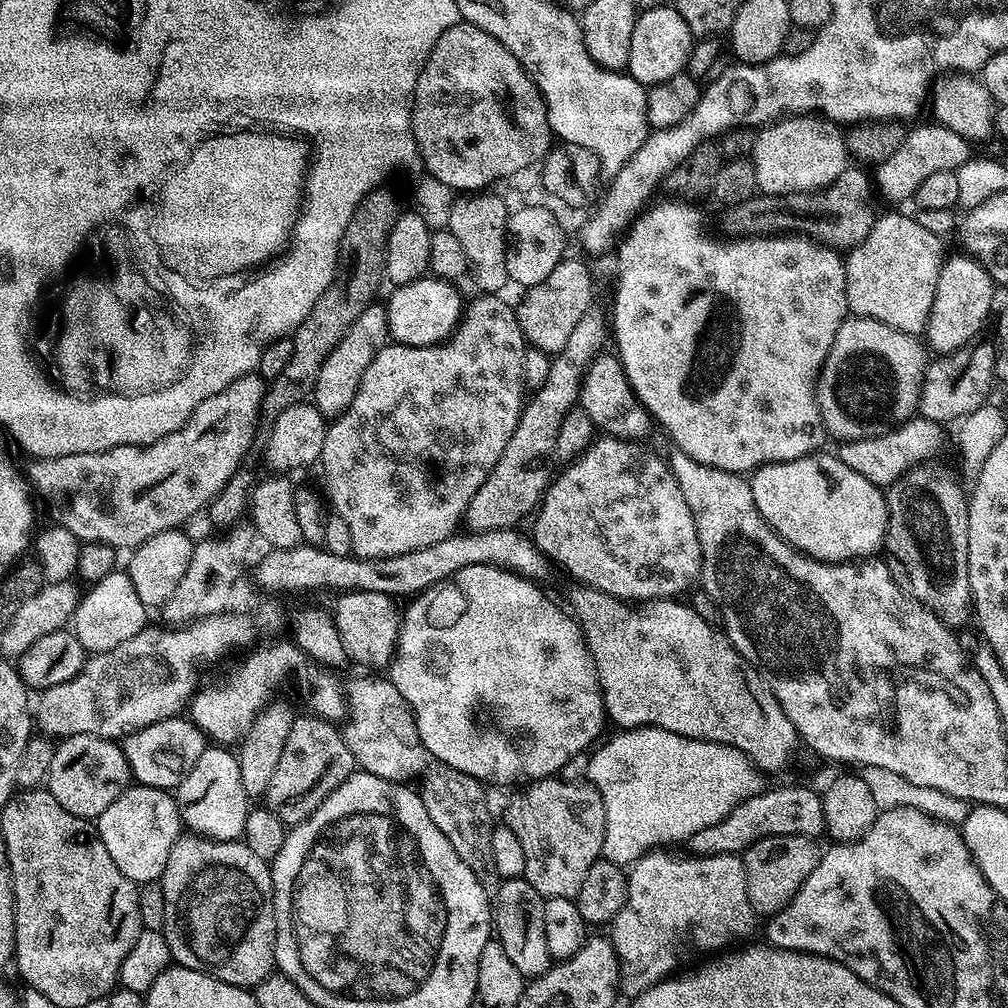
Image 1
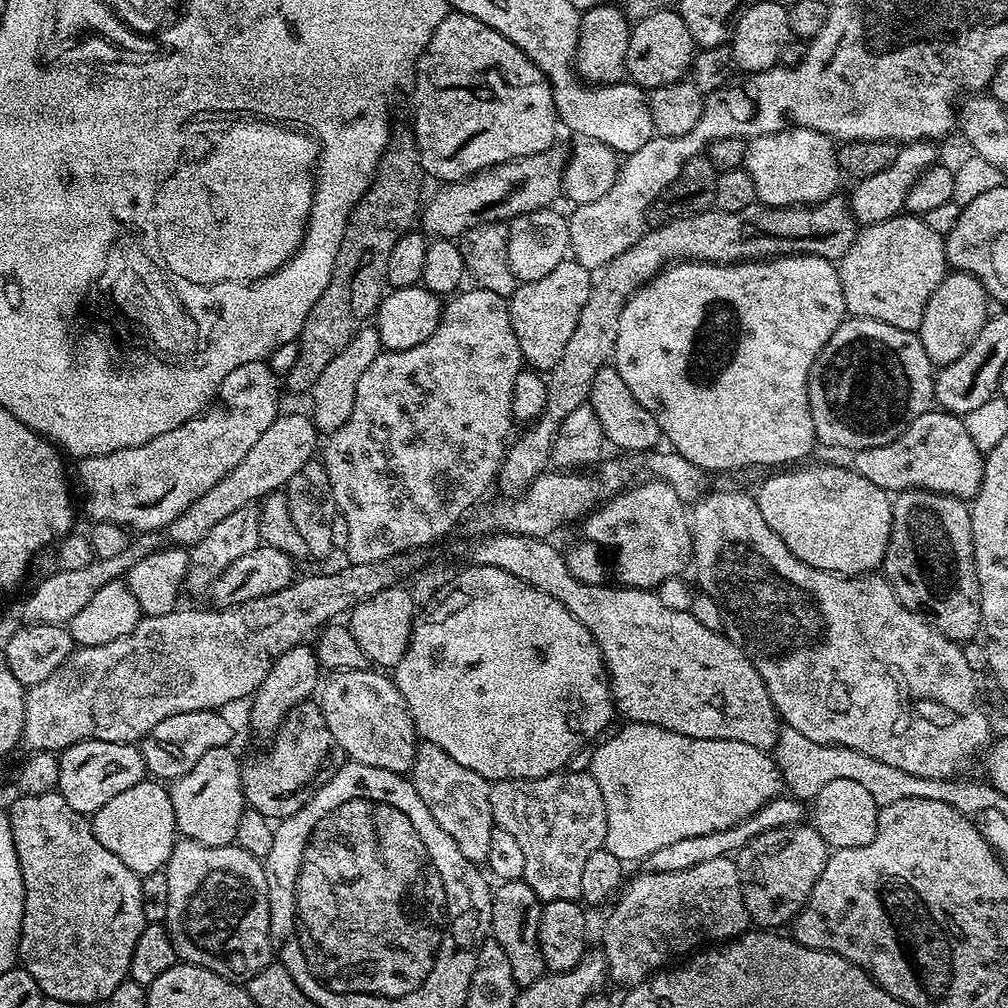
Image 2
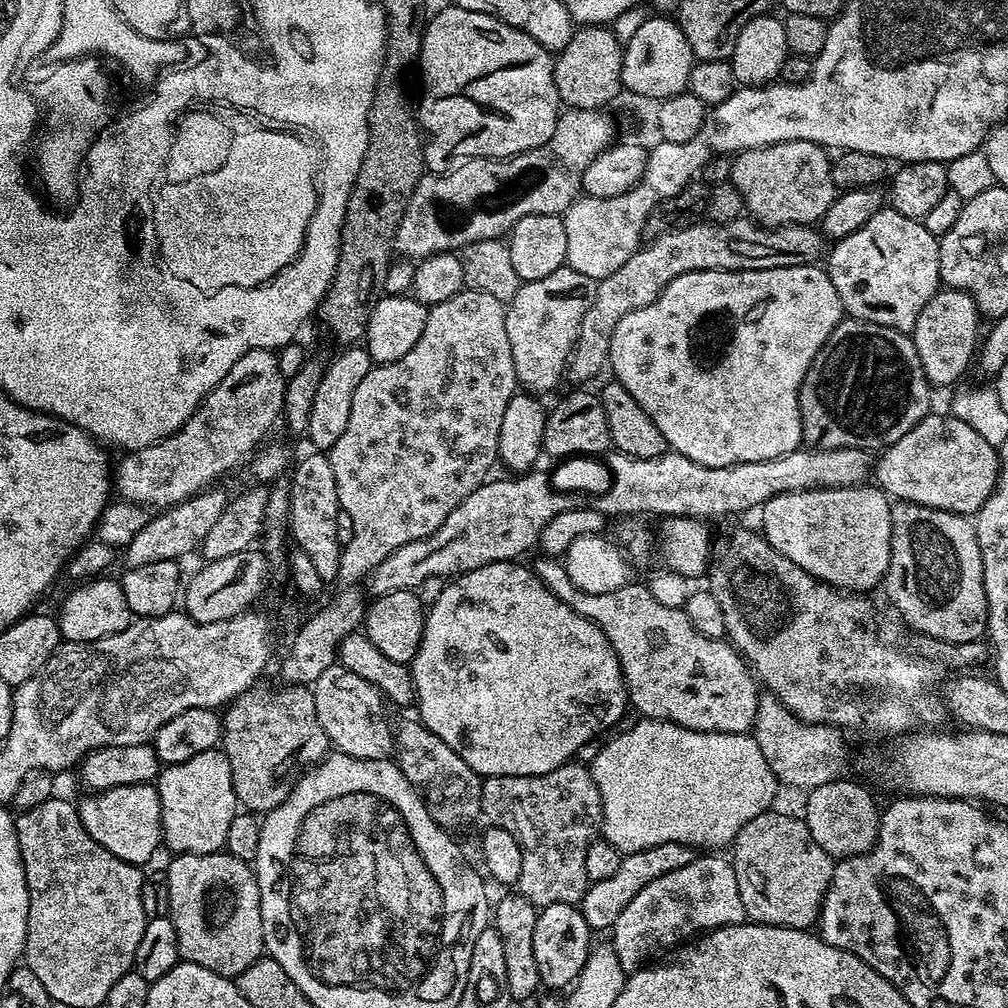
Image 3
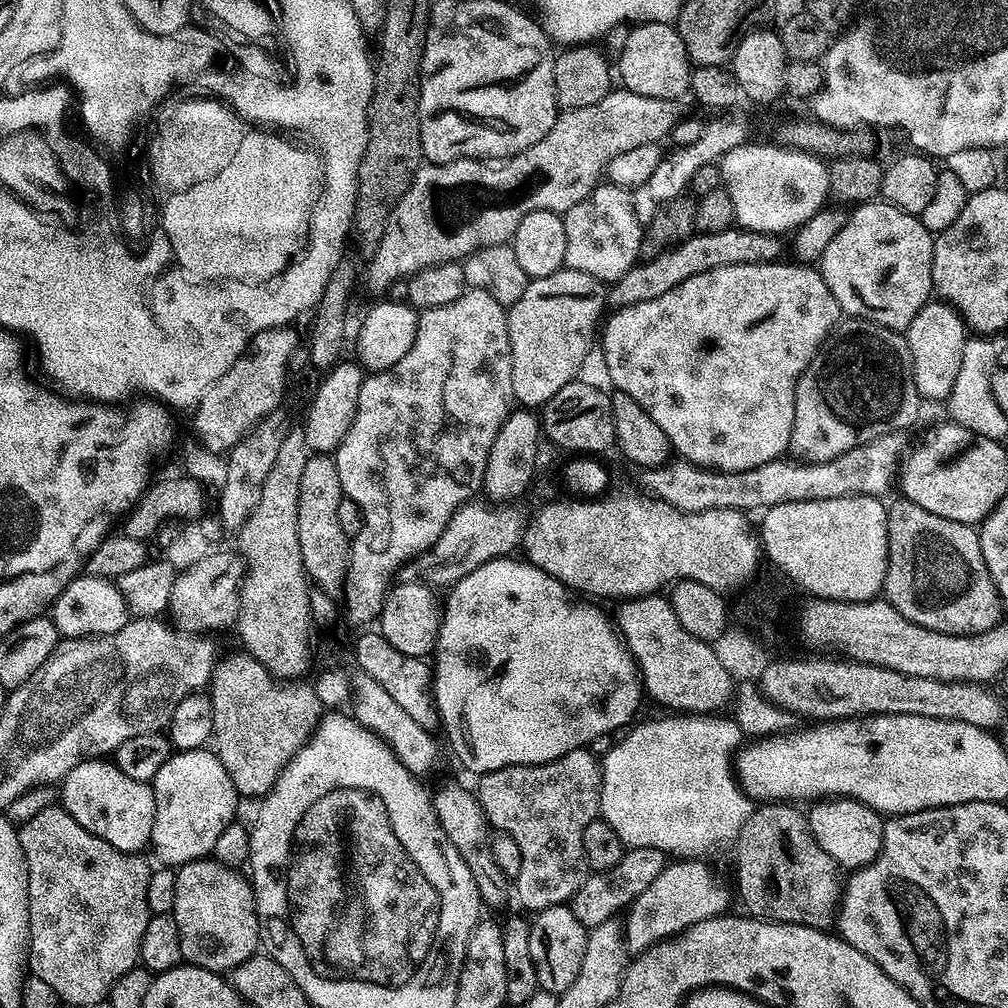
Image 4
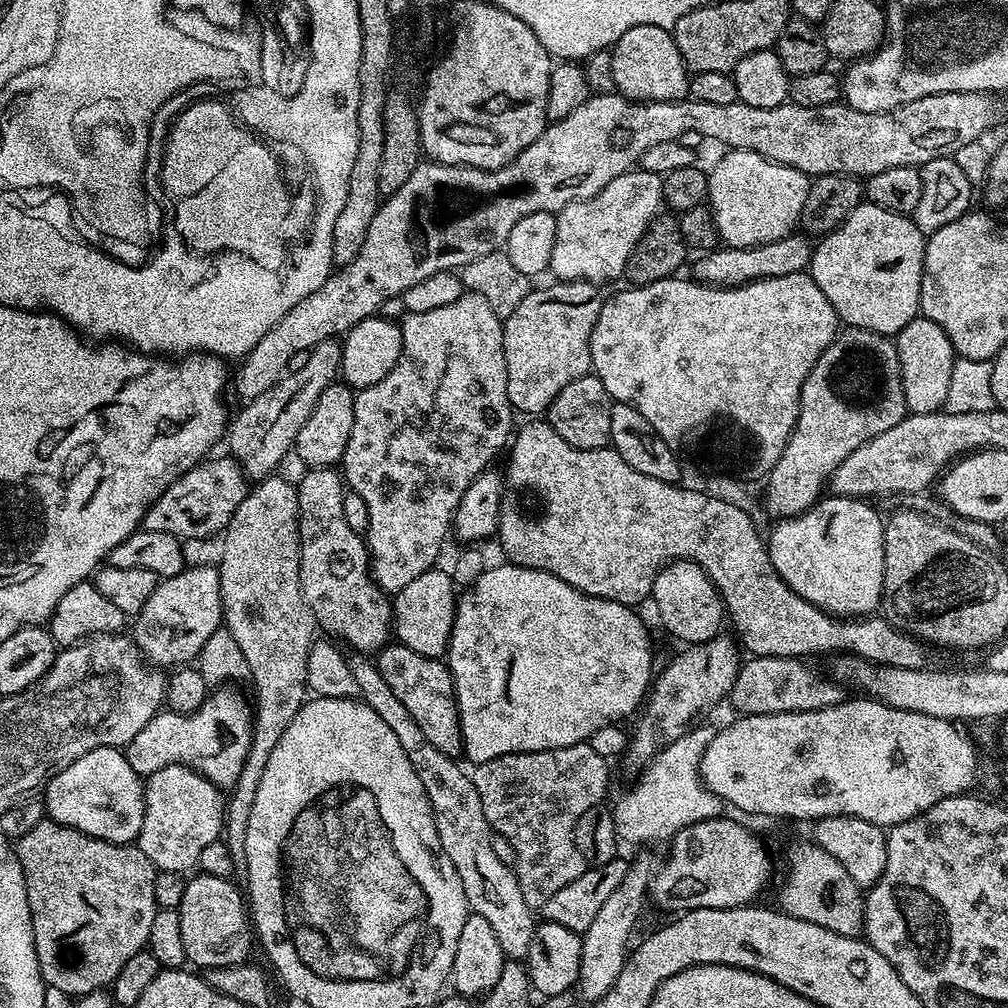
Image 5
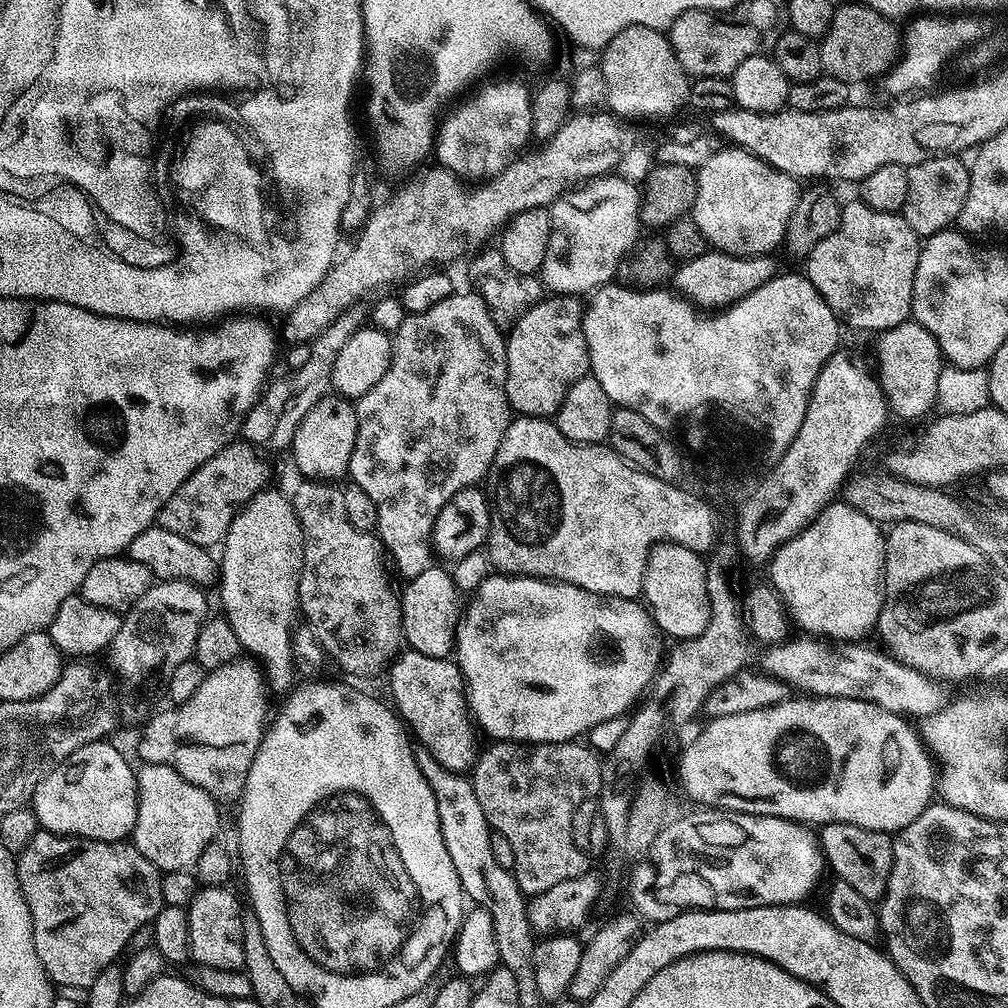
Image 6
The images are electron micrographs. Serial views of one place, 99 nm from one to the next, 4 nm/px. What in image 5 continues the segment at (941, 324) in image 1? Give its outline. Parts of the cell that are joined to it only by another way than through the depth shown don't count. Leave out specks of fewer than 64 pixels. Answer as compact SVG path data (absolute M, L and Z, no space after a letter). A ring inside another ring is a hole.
M917 315L915 320L896 333L894 339L909 413L930 414L941 411L946 402L946 390L950 386L950 370L958 358L950 338L946 338L946 332L942 326L938 326L938 322L930 322L926 317Z

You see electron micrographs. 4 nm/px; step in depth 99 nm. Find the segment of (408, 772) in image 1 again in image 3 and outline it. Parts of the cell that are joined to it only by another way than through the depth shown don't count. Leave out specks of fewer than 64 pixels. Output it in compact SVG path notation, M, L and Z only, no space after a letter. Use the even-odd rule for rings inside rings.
M340 663L327 667L311 685L314 706L323 732L339 752L359 760L387 759L395 749L393 727L386 718L387 701L373 683L366 682Z

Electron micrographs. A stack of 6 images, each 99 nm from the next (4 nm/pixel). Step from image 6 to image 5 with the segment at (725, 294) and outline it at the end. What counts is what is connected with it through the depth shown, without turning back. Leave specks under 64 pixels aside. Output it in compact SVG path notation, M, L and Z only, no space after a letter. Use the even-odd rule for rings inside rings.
M797 230L778 242L766 242L753 248L717 247L703 253L700 261L693 266L691 275L701 284L711 284L717 288L736 288L740 284L749 284L766 278L782 278L786 274L798 274L805 271L812 262L814 244L803 231Z

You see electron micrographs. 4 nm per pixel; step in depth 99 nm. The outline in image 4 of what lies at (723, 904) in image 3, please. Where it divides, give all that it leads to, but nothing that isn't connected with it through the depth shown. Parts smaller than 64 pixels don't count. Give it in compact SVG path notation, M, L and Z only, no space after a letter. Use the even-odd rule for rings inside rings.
M680 858L669 863L638 894L638 898L627 909L628 921L623 921L624 945L629 953L639 954L654 946L659 940L665 940L678 933L686 931L703 920L709 920L721 915L728 904L728 892L716 881L716 876L704 865L700 858Z

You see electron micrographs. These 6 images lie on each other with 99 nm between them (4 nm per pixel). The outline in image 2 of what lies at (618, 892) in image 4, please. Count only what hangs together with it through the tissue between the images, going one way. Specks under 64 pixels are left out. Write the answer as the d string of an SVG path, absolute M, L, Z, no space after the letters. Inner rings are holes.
M783 794L766 802L756 813L750 814L744 821L738 822L729 829L715 830L710 834L698 834L698 838L682 838L678 842L670 842L670 846L662 846L662 850L654 850L646 861L649 872L673 872L674 870L690 870L690 866L699 866L701 862L714 862L714 858L731 857L739 852L750 838L762 834L766 830L774 830L782 826L801 823L805 819L806 808L801 801L791 795Z

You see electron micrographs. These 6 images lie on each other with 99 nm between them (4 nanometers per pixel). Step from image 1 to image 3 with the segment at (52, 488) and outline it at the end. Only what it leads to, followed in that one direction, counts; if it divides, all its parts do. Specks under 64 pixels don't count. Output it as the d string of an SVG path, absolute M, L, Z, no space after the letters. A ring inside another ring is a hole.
M255 348L254 350L241 354L237 360L232 361L232 365L230 366L230 374L226 374L226 378L222 378L222 382L218 382L218 386L212 390L211 394L207 398L205 398L203 405L197 408L196 413L194 413L194 415L192 415L191 418L184 423L183 428L181 428L179 432L174 432L171 436L167 436L166 439L160 440L157 444L146 446L145 448L140 449L139 452L128 452L127 455L125 455L125 460L122 461L117 468L115 465L114 488L115 491L116 488L118 491L120 491L119 499L129 504L143 504L145 506L151 506L156 510L163 510L166 508L171 508L173 504L181 504L183 500L190 499L190 497L196 495L196 493L204 491L204 489L209 487L209 485L211 485L213 482L219 481L216 479L218 479L223 472L230 471L240 459L243 461L245 458L251 457L253 453L257 451L258 445L261 443L261 441L265 439L263 436L271 430L272 423L274 423L275 420L279 421L281 419L284 411L285 383L286 379L279 372L279 362L277 357L273 355L269 349Z

